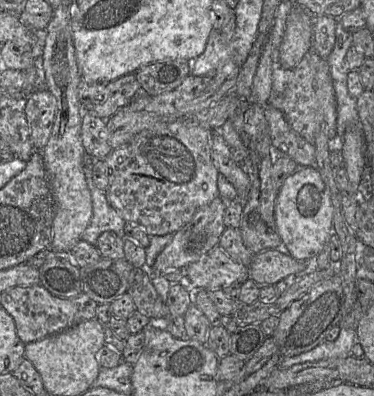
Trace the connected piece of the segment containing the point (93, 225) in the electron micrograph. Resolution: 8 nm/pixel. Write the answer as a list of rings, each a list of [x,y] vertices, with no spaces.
[[[85,153],[84,174],[91,193],[92,217],[85,231],[82,233],[81,239],[95,246],[98,237],[106,231],[114,232],[123,238],[126,221],[108,203],[105,192],[95,186],[92,174],[94,160],[94,158]]]

